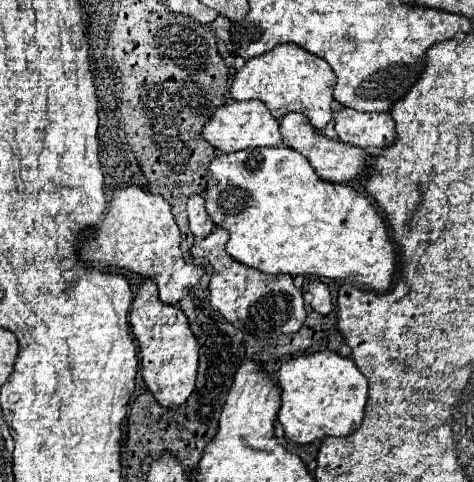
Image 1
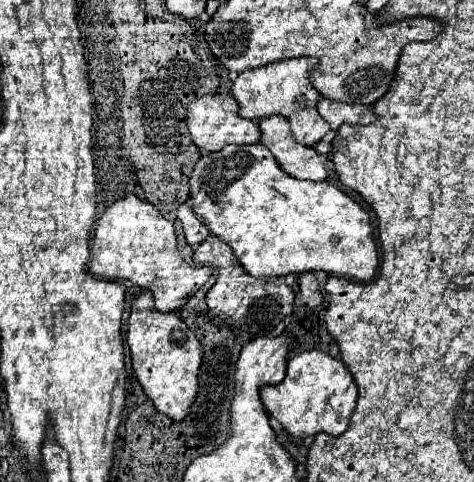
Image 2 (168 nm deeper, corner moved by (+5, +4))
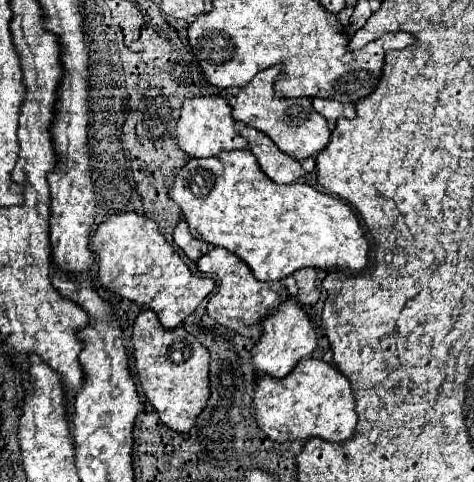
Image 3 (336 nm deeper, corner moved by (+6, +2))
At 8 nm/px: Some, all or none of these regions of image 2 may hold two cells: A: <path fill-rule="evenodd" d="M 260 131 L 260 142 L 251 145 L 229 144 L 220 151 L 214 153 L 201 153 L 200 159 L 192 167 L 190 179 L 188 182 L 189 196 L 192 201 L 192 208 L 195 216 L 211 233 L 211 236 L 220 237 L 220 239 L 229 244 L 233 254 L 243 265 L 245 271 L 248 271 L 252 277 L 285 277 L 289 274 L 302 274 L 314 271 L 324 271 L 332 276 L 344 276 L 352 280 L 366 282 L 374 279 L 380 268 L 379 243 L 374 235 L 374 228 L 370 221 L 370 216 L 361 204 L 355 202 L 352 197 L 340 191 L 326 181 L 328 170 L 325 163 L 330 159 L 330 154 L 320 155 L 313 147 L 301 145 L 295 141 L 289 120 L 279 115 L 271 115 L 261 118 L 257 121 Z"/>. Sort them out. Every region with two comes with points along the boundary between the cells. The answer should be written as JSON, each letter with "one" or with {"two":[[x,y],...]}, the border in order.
{"A":{"two":[[260,141],[272,154],[276,163],[287,174],[300,179],[325,180]]}}

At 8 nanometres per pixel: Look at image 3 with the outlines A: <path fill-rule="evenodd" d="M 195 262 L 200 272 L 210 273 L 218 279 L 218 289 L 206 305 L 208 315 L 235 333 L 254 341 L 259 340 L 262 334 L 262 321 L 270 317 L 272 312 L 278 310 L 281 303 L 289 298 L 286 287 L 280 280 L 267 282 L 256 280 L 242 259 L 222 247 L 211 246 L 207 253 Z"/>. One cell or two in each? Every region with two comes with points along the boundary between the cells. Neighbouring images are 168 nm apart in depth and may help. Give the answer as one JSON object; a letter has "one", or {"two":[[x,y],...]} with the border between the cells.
{"A":"one"}

